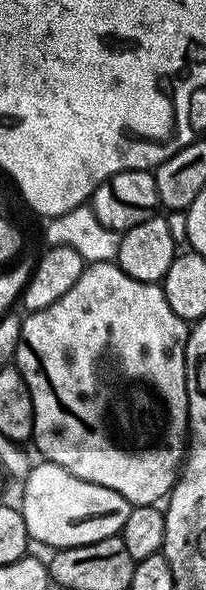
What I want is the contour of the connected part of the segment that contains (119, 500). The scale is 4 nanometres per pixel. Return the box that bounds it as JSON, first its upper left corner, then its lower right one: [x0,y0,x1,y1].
[19,463,131,550]

